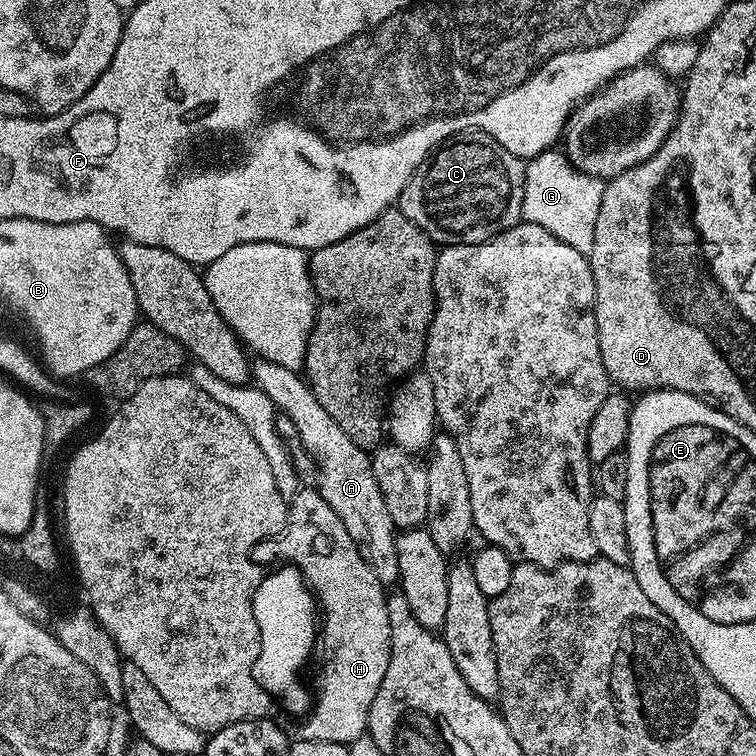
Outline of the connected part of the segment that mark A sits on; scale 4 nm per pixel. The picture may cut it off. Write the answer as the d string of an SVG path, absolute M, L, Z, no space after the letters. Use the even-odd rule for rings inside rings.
M256 358L251 361L250 376L255 387L262 389L277 410L294 422L294 430L309 461L316 468L320 467L318 491L322 498L326 498L334 514L342 518L342 526L346 526L346 534L354 538L354 546L358 546L358 554L362 554L366 566L374 570L381 584L392 586L392 583L397 583L400 580L396 549L398 529L386 511L386 502L382 502L378 482L374 482L369 453L354 446L354 442L346 438L346 430L342 430L342 426L338 426L338 422L334 422L334 418L330 418L322 406L318 406L318 398L314 398L311 386L300 372L286 370L286 366L273 360Z

